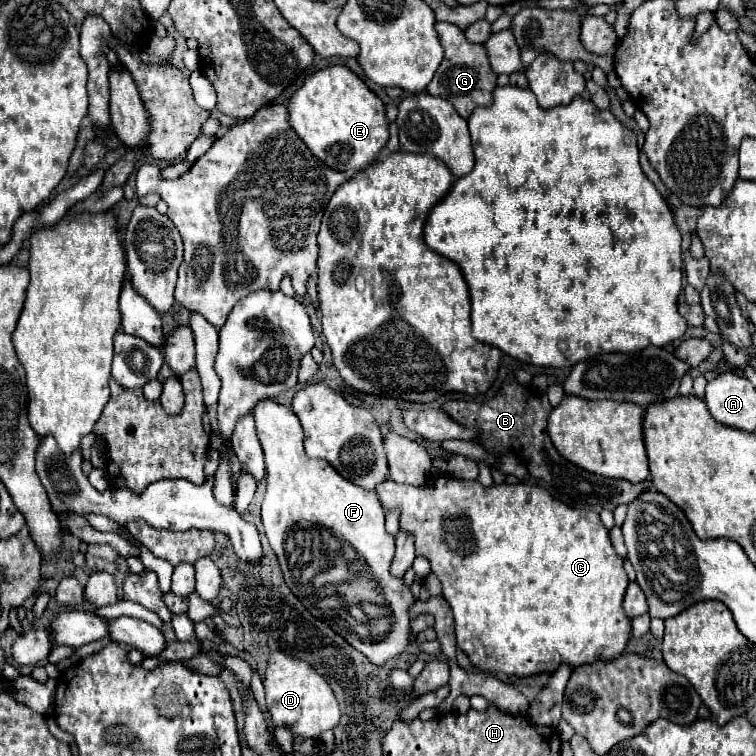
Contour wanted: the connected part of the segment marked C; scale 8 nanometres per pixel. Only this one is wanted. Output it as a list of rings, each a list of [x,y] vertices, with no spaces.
[[[450,475],[432,477],[432,479],[430,479],[430,485],[424,485],[424,487],[400,485],[400,483],[394,483],[392,479],[386,479],[384,483],[380,483],[380,485],[376,487],[376,493],[378,493],[378,497],[380,497],[380,501],[382,501],[382,505],[384,505],[386,509],[398,507],[398,509],[402,511],[402,515],[400,515],[400,529],[404,529],[404,531],[408,531],[408,533],[414,533],[414,537],[416,537],[416,555],[426,557],[426,559],[430,561],[432,573],[442,581],[444,599],[450,603],[452,613],[454,613],[454,621],[456,621],[456,643],[458,643],[458,647],[468,655],[470,663],[472,663],[476,669],[488,671],[488,673],[508,673],[508,675],[520,675],[520,677],[524,677],[524,675],[534,675],[534,673],[554,673],[562,663],[566,663],[566,665],[570,665],[570,667],[576,669],[576,667],[580,667],[580,665],[584,665],[584,663],[594,663],[594,661],[600,661],[600,659],[616,659],[618,655],[624,653],[626,643],[628,643],[628,637],[630,637],[630,631],[632,631],[630,617],[628,617],[628,615],[624,613],[624,609],[622,609],[622,597],[624,597],[626,587],[628,587],[628,577],[626,577],[626,571],[624,571],[624,567],[622,567],[622,563],[624,563],[622,557],[620,557],[620,555],[614,551],[614,547],[612,547],[610,531],[602,525],[600,515],[598,515],[596,511],[578,511],[578,509],[572,509],[572,507],[568,507],[566,503],[554,499],[546,489],[534,487],[534,485],[524,485],[524,483],[520,483],[520,485],[492,485],[492,487],[488,487],[488,489],[484,489],[478,481],[462,481],[462,479],[454,479],[454,477],[450,477]]]

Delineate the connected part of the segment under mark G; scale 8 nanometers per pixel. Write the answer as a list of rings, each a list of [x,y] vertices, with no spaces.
[[[436,23],[436,31],[440,33],[440,41],[444,47],[444,61],[440,63],[434,79],[428,85],[428,93],[448,99],[460,117],[470,117],[476,107],[488,107],[492,103],[492,91],[496,89],[498,75],[492,71],[484,45],[470,43],[466,35],[452,23]]]

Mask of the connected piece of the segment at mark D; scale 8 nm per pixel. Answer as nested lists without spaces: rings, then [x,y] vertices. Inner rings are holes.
[[[272,653],[264,673],[264,687],[274,725],[288,727],[292,735],[314,739],[320,733],[334,729],[340,721],[340,707],[328,681],[316,669],[312,669],[310,663],[292,659],[284,653]]]

